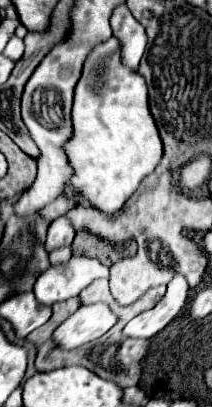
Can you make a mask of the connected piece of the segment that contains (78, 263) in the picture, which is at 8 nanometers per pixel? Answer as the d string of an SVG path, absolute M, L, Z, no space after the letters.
M72 254L68 262L50 266L38 276L34 294L40 304L52 306L54 302L64 302L78 296L96 278L108 278L108 268L96 258Z

